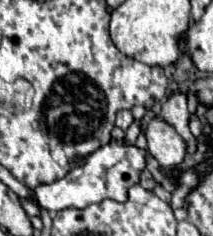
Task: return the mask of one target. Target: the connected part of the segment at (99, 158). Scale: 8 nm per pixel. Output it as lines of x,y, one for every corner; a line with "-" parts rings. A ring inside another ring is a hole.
112,140
106,146
100,146
94,154
84,158
84,164
74,166
62,180
54,184
40,184
34,188
34,202
46,208
48,212
58,212
64,208
86,208
94,202
102,202
104,198
112,198
116,202
126,200
126,192
130,186
138,184
140,170
146,168
146,150
136,146
126,146
124,140

